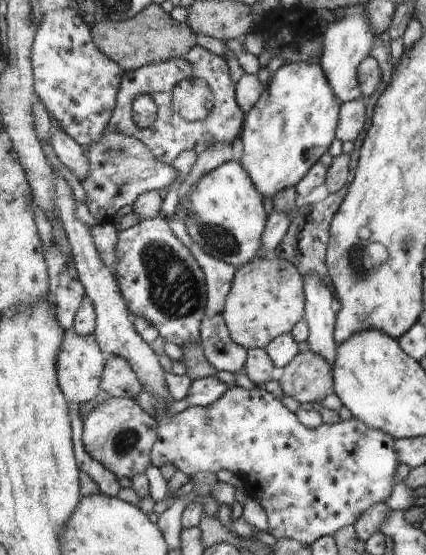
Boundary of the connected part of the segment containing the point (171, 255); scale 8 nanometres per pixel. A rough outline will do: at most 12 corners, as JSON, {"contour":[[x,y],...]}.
{"contour":[[168,218],[118,230],[128,311],[200,343],[204,268]]}

